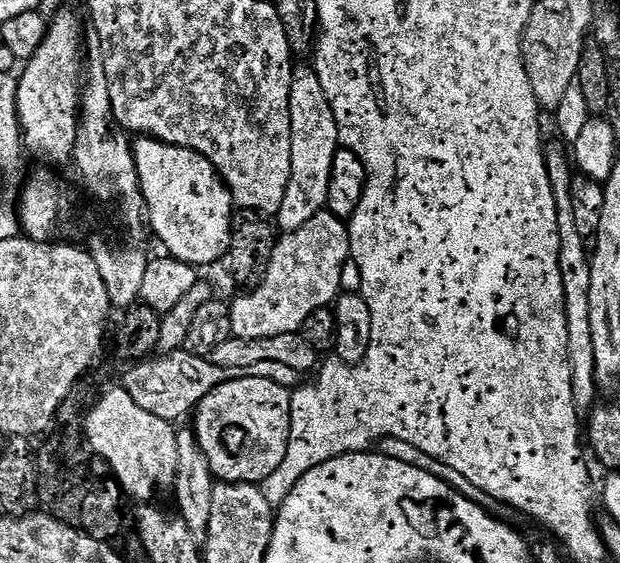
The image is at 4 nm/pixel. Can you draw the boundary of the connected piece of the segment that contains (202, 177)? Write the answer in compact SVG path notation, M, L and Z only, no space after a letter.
M148 137L133 139L133 160L141 186L143 207L147 212L147 223L153 226L158 241L169 250L166 252L172 258L189 263L198 269L209 267L220 259L222 262L229 254L235 204L229 188L225 186L225 182L211 165L211 161L207 161L207 157L186 147Z

